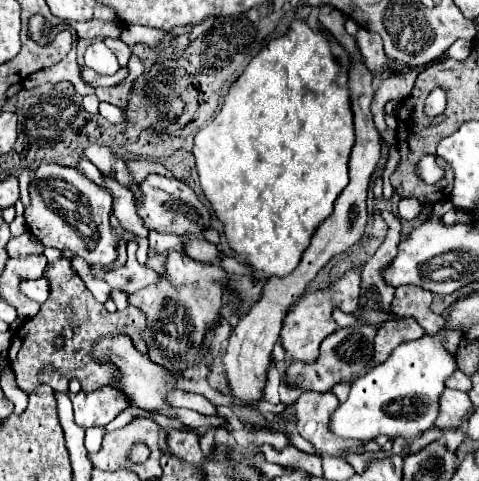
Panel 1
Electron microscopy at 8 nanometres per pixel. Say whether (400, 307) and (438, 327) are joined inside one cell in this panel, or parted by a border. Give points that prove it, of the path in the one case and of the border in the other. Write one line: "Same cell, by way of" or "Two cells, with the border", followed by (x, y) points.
Same cell, by way of (431, 322)

